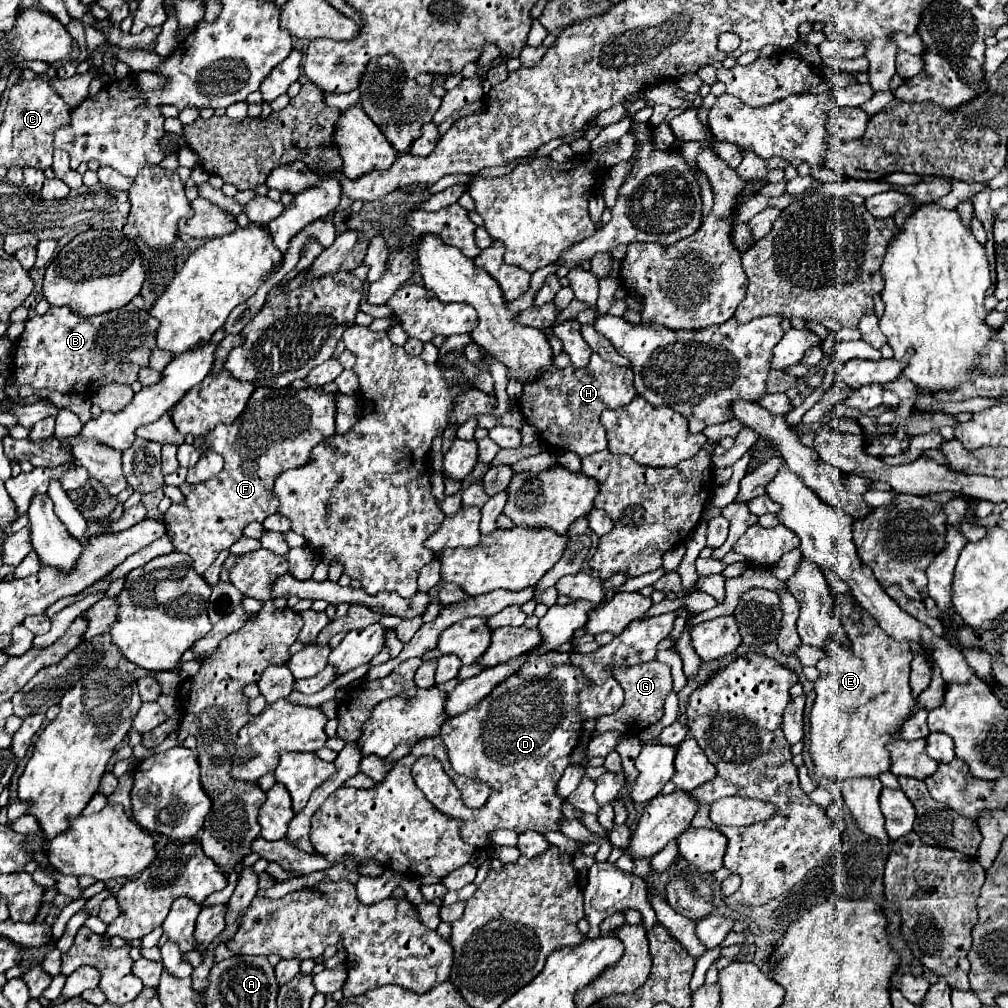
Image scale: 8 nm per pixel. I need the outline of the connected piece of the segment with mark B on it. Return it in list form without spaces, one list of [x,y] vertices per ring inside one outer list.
[[[133,303],[109,311],[97,317],[79,317],[69,311],[69,307],[51,307],[45,315],[31,317],[25,323],[25,331],[17,341],[17,353],[13,359],[13,381],[15,385],[5,385],[3,391],[9,397],[19,397],[17,389],[21,385],[31,385],[33,389],[53,389],[61,393],[85,393],[91,395],[99,387],[107,383],[133,383],[137,381],[137,373],[141,367],[149,365],[149,355],[155,349],[155,331],[157,319],[153,319],[147,311],[133,307]]]

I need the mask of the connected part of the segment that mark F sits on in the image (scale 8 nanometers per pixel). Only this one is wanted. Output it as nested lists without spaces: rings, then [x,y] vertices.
[[[257,387],[237,421],[231,425],[217,425],[207,437],[195,439],[195,447],[199,449],[203,443],[209,443],[211,451],[221,453],[225,457],[225,467],[219,475],[205,483],[183,483],[179,489],[185,497],[183,503],[171,503],[165,513],[167,535],[173,541],[175,551],[187,553],[193,559],[193,567],[199,575],[217,559],[217,555],[229,549],[241,535],[243,529],[251,521],[263,523],[269,515],[279,511],[279,501],[273,495],[273,483],[285,469],[297,469],[311,461],[311,449],[325,439],[335,435],[335,395],[325,393],[319,387],[311,387],[305,391],[295,391],[293,387],[273,391],[267,387]]]

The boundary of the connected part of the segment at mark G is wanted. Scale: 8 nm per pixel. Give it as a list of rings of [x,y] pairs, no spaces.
[[[649,661],[633,667],[611,667],[611,675],[619,681],[625,691],[625,703],[613,715],[603,715],[597,719],[597,733],[619,731],[623,735],[637,735],[649,725],[657,723],[663,717],[663,703],[667,693],[672,691],[671,669],[659,661]]]

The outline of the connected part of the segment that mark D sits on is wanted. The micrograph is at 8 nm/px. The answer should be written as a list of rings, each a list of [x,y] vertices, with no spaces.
[[[547,651],[541,655],[529,655],[527,661],[521,665],[521,669],[515,671],[505,681],[501,681],[477,707],[471,707],[463,715],[447,719],[441,725],[439,737],[445,743],[445,749],[449,753],[449,761],[451,761],[453,769],[461,775],[475,777],[475,779],[481,779],[483,783],[489,783],[491,799],[479,809],[465,807],[461,801],[461,791],[453,785],[449,775],[443,771],[439,759],[435,759],[435,757],[419,757],[417,763],[413,763],[413,779],[415,779],[415,785],[425,793],[425,797],[431,801],[431,805],[437,811],[461,821],[459,835],[465,843],[483,847],[487,843],[487,835],[495,829],[511,829],[515,833],[521,833],[527,829],[533,829],[539,833],[559,829],[557,821],[561,817],[563,799],[555,795],[555,787],[557,787],[557,781],[561,779],[565,767],[569,765],[571,751],[579,743],[583,719],[579,717],[577,697],[583,691],[583,687],[587,687],[587,685],[589,685],[589,679],[583,675],[583,671],[579,667],[575,667],[571,663],[569,653]]]

